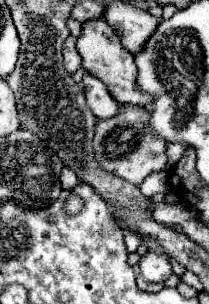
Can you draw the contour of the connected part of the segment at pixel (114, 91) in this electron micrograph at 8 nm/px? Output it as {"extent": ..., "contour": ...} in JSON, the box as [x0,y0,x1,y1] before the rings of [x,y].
{"extent":[76,18,150,106],"contour":[[[90,18],[82,24],[82,34],[76,40],[76,50],[82,56],[82,66],[108,86],[108,92],[112,94],[114,100],[118,100],[120,104],[138,104],[138,106],[150,104],[150,98],[136,88],[136,82],[134,82],[136,64],[132,54],[122,46],[118,34],[112,30],[112,26],[104,18]]]}

